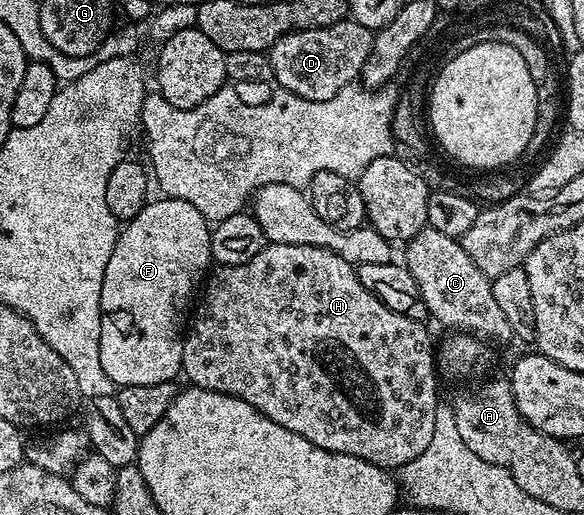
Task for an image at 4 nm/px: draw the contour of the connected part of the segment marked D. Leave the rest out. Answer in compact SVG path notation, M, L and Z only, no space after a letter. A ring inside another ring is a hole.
M349 17L322 29L295 31L278 41L266 52L274 69L274 80L283 90L306 101L329 101L348 84L360 79L360 71L370 57L373 31Z

